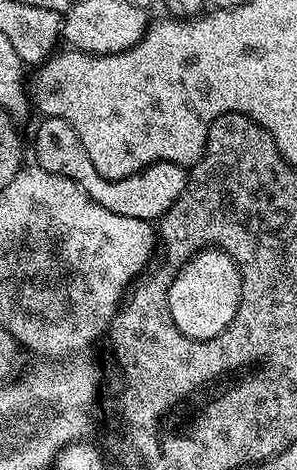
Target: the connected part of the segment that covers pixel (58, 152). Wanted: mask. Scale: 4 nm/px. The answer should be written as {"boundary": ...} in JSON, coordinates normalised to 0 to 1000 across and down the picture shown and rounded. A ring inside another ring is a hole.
{"boundary":[[[155,251],[138,260],[145,264],[131,268],[128,283],[114,289],[114,332],[128,338],[118,340],[125,355],[256,387],[310,423],[337,430],[337,438],[391,455],[418,455],[431,464],[529,472],[579,438],[579,430],[606,421],[633,372],[616,351],[539,345],[414,383],[357,383],[323,362],[323,353],[310,353],[310,336],[283,328],[283,311],[269,311],[269,294],[256,294],[256,277],[242,277],[229,260],[202,251]]]}

